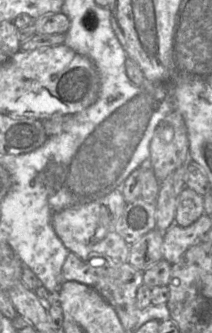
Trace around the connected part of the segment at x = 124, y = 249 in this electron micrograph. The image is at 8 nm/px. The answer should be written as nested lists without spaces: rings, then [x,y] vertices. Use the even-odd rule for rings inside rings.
[[[116,189],[96,201],[54,213],[51,217],[51,225],[68,251],[80,258],[86,258],[90,253],[95,252],[104,254],[116,262],[127,262],[129,245],[117,233],[117,224],[126,204],[120,189]]]

